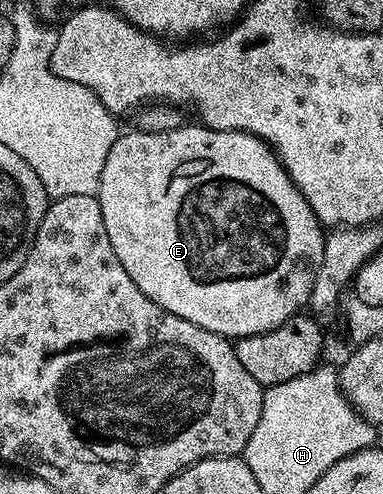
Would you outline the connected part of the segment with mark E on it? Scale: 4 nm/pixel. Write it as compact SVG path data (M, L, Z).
M199 122L185 123L169 132L142 132L131 130L117 135L114 146L110 146L110 154L106 154L106 166L102 166L98 199L102 206L102 222L106 226L106 234L110 238L110 246L114 246L114 254L118 254L118 262L126 266L126 274L134 278L134 286L146 294L170 314L178 314L178 318L186 318L186 322L194 322L194 326L202 326L206 330L216 332L220 336L239 338L250 334L262 334L266 330L274 330L282 326L291 316L301 311L300 307L308 304L314 286L314 278L322 266L324 253L325 229L317 219L306 198L288 176L288 171L280 164L275 151L263 140L259 140L249 132L227 132L206 128Z

